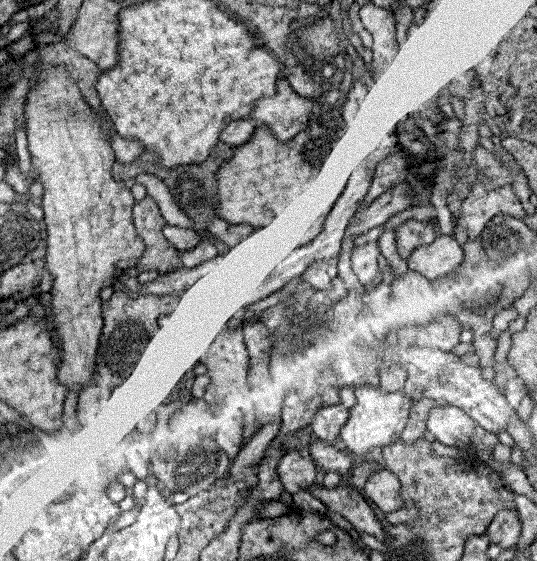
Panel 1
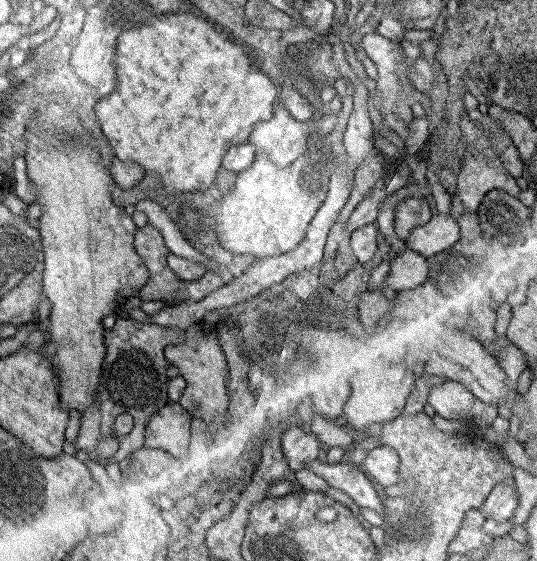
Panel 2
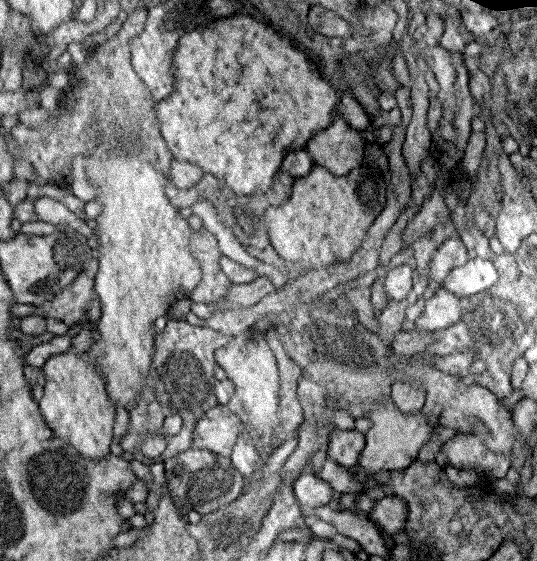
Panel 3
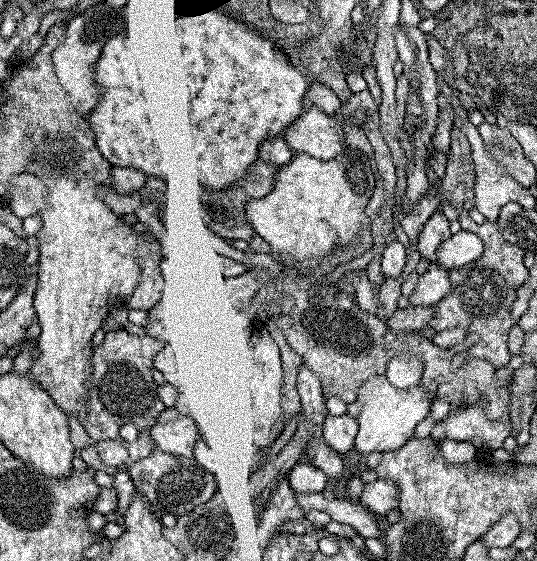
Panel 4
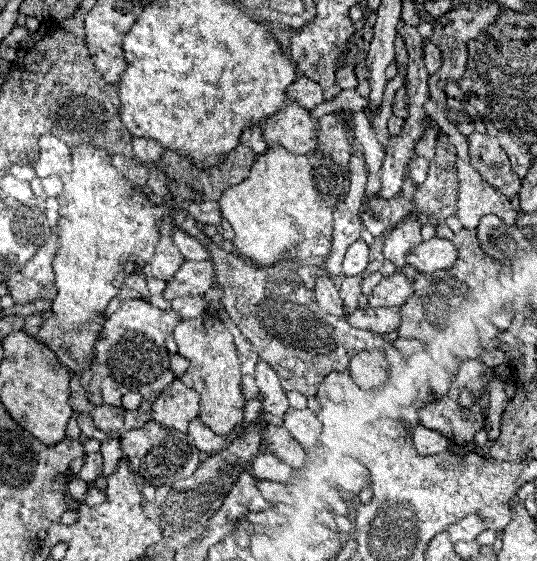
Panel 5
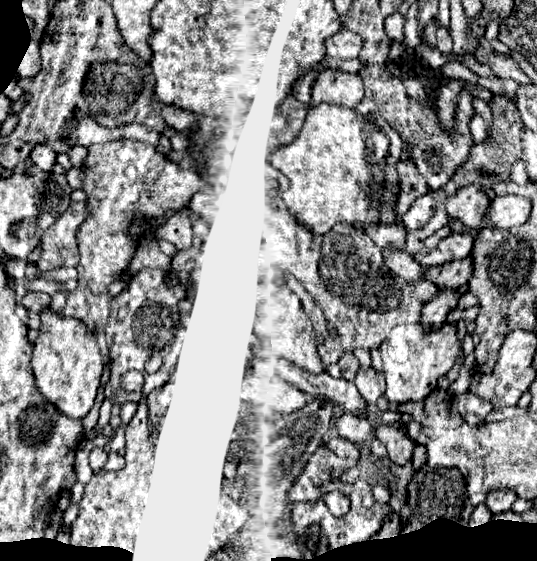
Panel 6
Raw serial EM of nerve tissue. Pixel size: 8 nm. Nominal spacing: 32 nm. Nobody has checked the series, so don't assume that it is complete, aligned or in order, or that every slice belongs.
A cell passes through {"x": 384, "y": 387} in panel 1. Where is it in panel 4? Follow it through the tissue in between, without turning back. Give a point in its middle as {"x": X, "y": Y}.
{"x": 405, "y": 372}

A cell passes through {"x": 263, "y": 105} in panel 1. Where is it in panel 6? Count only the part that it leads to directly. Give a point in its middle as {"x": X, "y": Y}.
{"x": 344, "y": 90}

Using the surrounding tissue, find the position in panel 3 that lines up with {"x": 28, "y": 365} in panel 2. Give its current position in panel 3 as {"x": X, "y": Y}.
{"x": 78, "y": 364}

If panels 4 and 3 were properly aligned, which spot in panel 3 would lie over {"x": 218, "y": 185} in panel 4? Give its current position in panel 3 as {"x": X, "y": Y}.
{"x": 245, "y": 190}

